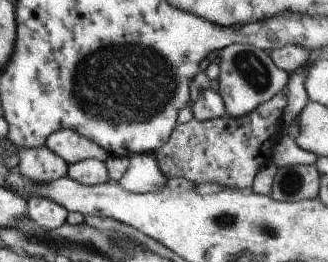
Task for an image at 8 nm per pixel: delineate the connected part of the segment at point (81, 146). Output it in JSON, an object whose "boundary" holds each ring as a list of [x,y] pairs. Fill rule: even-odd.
{"boundary":[[[69,128],[50,133],[44,145],[49,151],[63,159],[67,165],[87,158],[104,163],[109,157],[95,142]]]}

